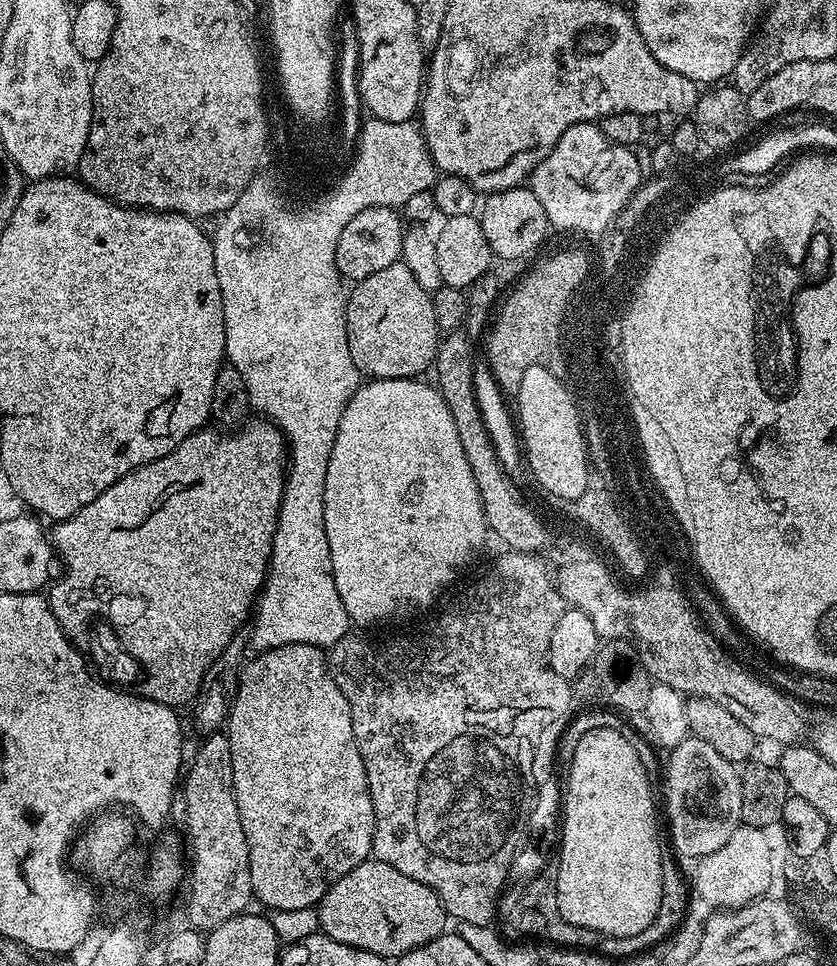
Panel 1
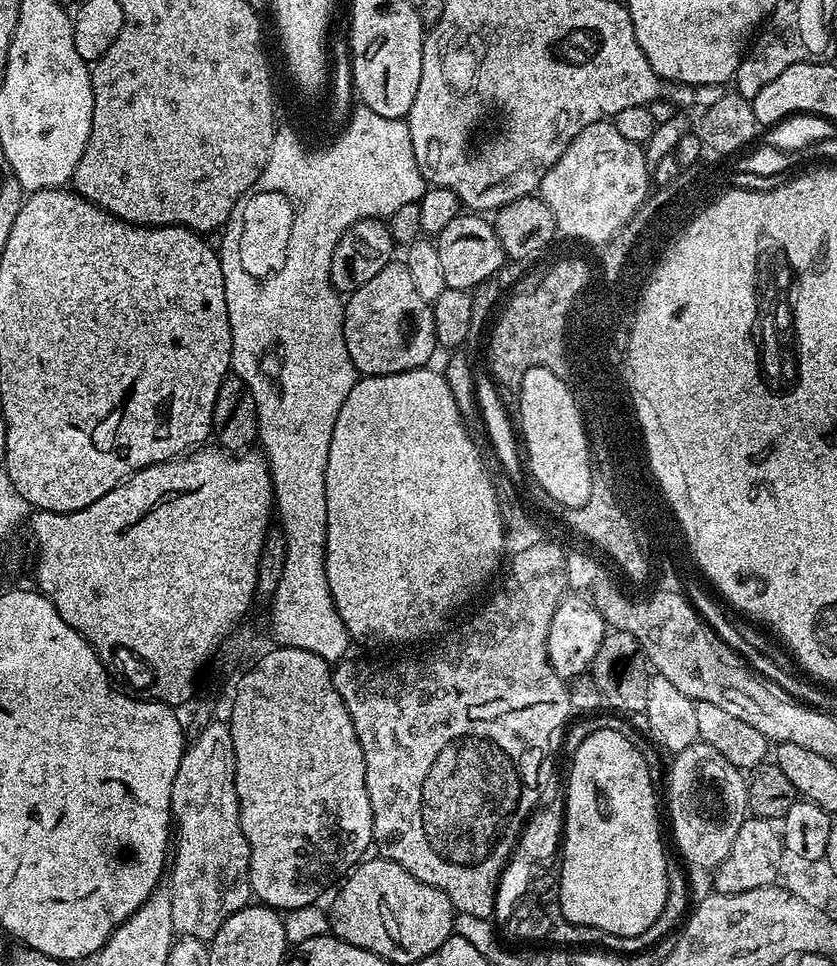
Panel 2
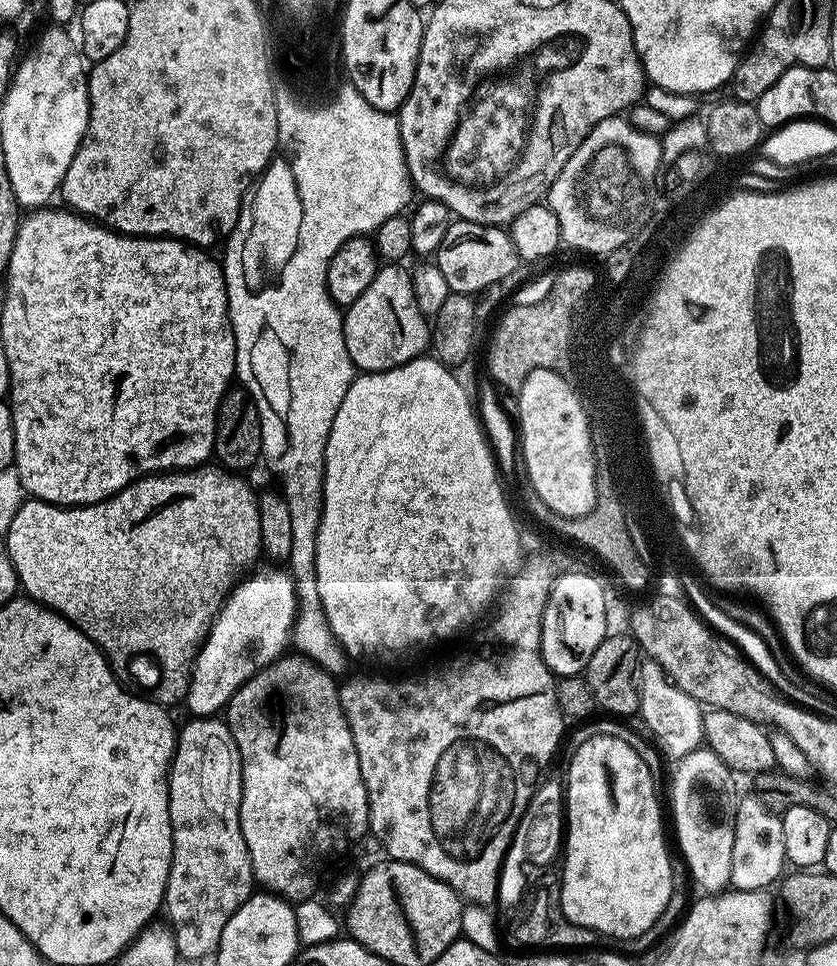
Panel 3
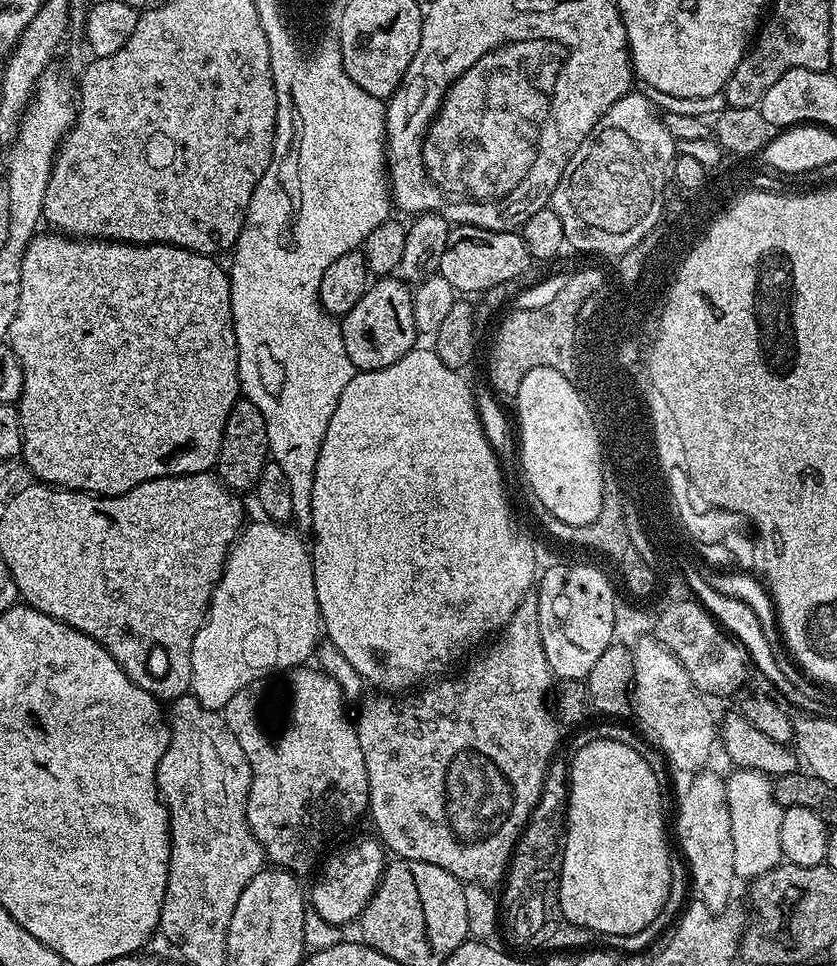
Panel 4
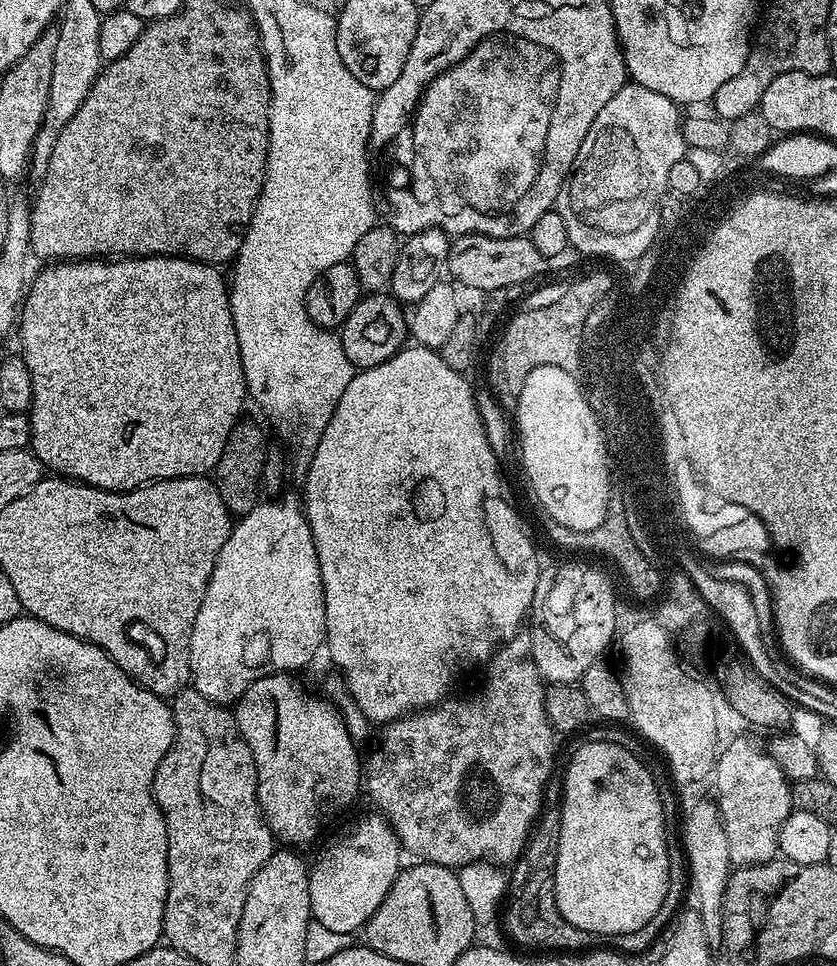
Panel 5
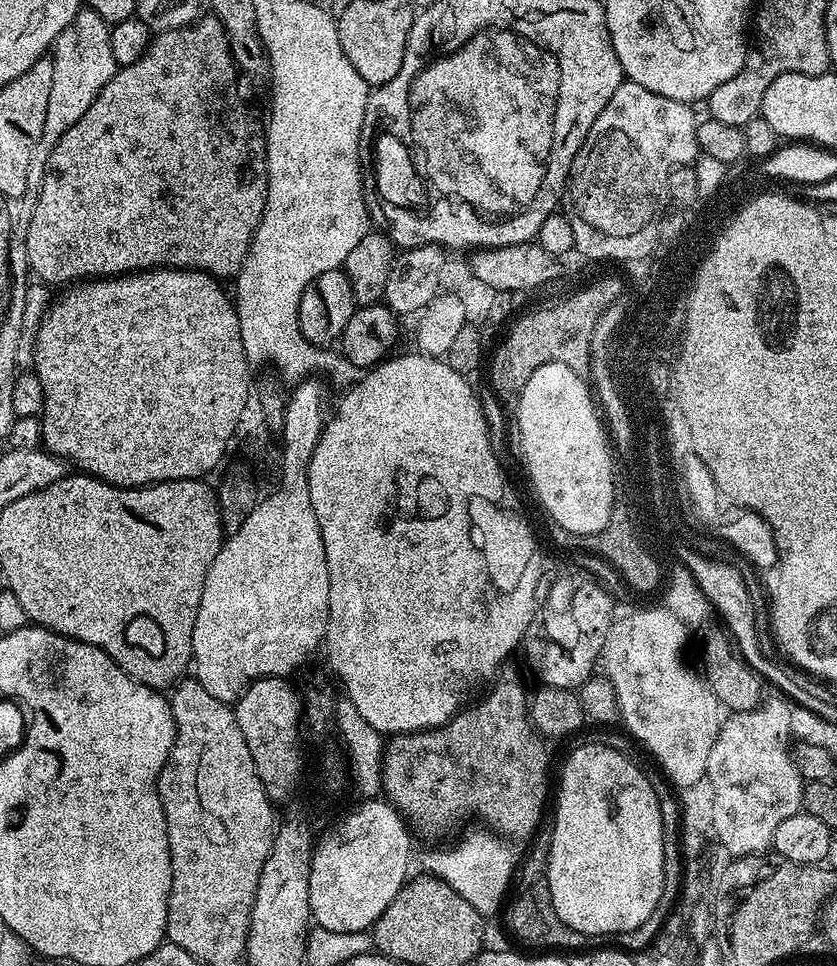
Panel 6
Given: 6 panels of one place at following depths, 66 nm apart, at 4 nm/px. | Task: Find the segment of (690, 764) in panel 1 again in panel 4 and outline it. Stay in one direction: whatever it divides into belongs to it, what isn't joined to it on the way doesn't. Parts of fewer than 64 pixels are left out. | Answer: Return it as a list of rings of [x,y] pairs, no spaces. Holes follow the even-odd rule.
[[[701,770],[691,777],[688,789],[680,800],[680,813],[676,816],[676,836],[680,839],[680,848],[684,851],[686,867],[690,873],[690,884],[695,895],[710,911],[718,913],[728,907],[733,899],[732,887],[738,884],[734,874],[734,838],[730,834],[730,806],[726,794],[726,780],[716,772]]]

